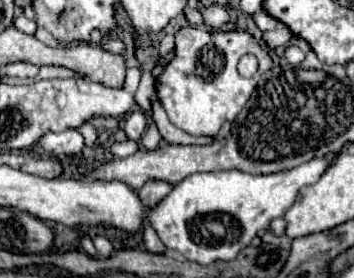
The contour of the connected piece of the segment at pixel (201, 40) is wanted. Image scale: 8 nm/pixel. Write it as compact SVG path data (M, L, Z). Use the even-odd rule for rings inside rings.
M185 25L175 31L173 59L163 67L163 73L155 81L157 99L163 103L173 125L189 135L217 135L225 121L233 121L249 95L253 93L259 77L273 67L273 59L265 45L261 45L249 31L209 33L201 27ZM253 53L259 59L259 73L245 79L237 73L237 61L241 55Z

